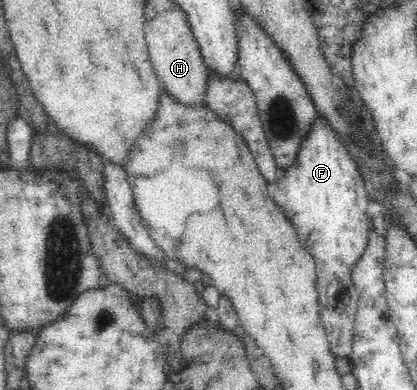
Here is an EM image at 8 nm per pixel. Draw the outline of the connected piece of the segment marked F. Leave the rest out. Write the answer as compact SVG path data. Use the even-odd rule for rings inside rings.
M317 117L316 123L309 131L298 153L298 161L290 166L283 176L274 185L272 198L280 212L286 215L297 231L298 237L305 246L306 251L312 255L316 262L318 302L321 309L321 318L326 328L329 347L338 357L347 357L352 353L354 332L353 325L357 314L359 294L353 284L353 267L359 263L365 254L369 240L369 231L372 229L371 217L366 212L369 195L358 171L355 160L350 156L347 148L336 136L330 124Z

